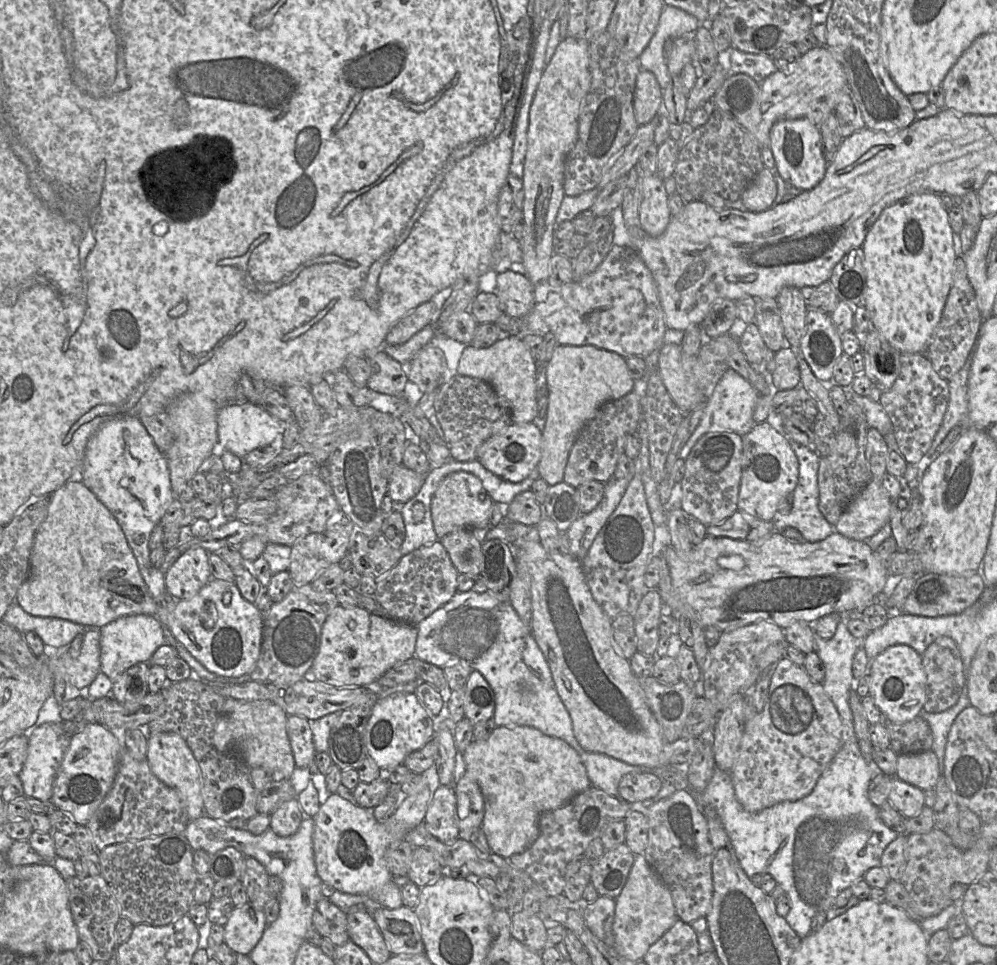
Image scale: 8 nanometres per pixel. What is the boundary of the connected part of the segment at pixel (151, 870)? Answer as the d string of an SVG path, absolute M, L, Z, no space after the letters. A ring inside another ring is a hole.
M183 833L116 843L100 851L100 875L117 901L121 917L134 925L164 926L187 915L195 904L193 894L198 880L193 854Z

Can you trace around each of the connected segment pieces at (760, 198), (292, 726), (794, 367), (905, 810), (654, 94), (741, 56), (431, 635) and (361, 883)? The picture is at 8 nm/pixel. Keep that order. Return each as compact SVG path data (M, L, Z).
M764 167L743 191L740 200L747 211L761 212L771 207L776 193L773 171Z
M288 715L286 730L295 766L298 768L309 768L314 761L316 750L308 719L296 715Z
M781 348L774 355L775 369L772 373L761 374L766 383L775 390L790 390L800 386L800 370L797 350Z
M891 777L888 801L906 818L916 817L925 806L923 790L896 777Z
M641 69L637 75L633 106L639 126L651 122L662 104L663 90L653 73Z
M728 49L729 74L746 74L760 84L767 76L777 71L771 57L762 54Z
M457 591L446 604L435 610L416 627L417 639L414 652L416 658L440 668L462 666L481 673L495 695L495 710L492 718L495 725L498 727L529 726L547 736L565 741L580 757L592 786L625 801L618 791L621 778L628 773L650 773L659 777L663 782L671 783L677 790L688 789L687 765L667 764L654 768L630 765L605 754L588 752L580 746L573 733L571 717L557 693L548 663L532 635L531 625L528 626L522 622L510 602L502 602L488 592Z
M427 784L421 791L414 795L402 796L395 812L387 821L379 823L373 816L372 810L365 809L342 798L334 793L327 801L320 805L320 809L313 817L313 851L316 864L316 871L325 882L333 886L337 891L348 894L366 895L385 908L396 909L402 903L401 887L393 881L393 875L388 870L385 861L387 847L396 840L402 840L407 833L423 823L428 803L431 799L431 792Z

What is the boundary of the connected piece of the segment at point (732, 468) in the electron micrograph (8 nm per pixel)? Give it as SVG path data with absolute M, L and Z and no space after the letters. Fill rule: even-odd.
M708 432L690 450L685 462L681 509L704 525L717 524L737 511L742 474L742 436L729 432Z

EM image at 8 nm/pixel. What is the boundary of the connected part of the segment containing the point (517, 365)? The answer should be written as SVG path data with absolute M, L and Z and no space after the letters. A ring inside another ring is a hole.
M502 333L502 337L488 348L475 348L467 345L460 357L457 374L489 383L498 398L505 401L505 408L510 413L512 423L531 423L538 412L535 361L524 344L523 338L510 335Z

